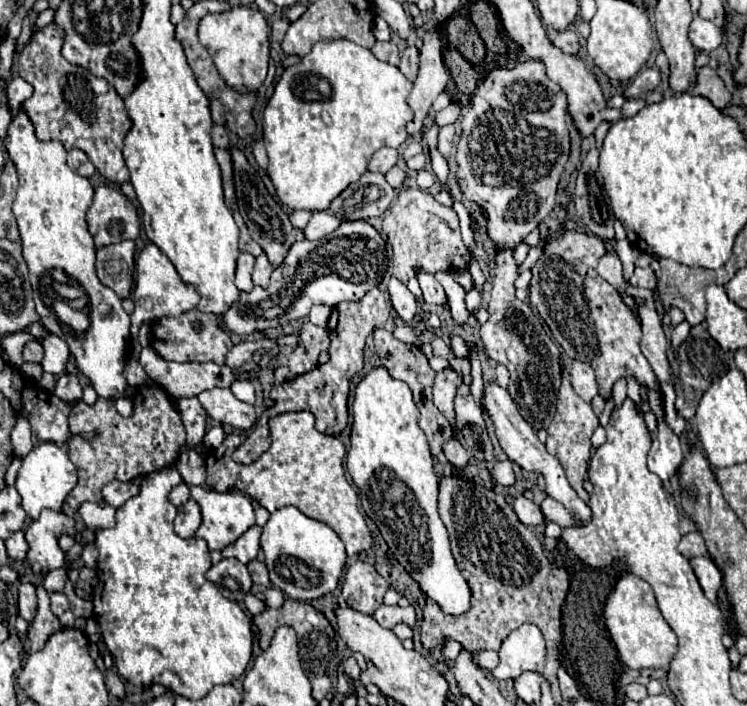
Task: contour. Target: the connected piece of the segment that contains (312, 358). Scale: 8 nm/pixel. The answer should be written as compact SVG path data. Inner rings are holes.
M305 322L299 330L299 346L289 356L289 378L305 374L317 366L319 352L329 348L329 332L311 322Z

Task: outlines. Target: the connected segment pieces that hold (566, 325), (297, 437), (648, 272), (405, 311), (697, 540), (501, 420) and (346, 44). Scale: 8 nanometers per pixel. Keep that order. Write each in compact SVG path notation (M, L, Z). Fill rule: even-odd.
M561 230L561 234L551 236L543 246L543 256L531 268L533 278L529 284L529 300L551 328L553 338L561 344L565 354L591 364L597 376L599 394L603 398L609 398L619 376L629 374L633 374L645 388L657 390L659 382L651 370L651 364L639 350L641 322L623 304L621 294L595 270L603 254L605 244L595 234Z
M307 410L287 412L271 418L269 430L273 438L271 448L247 466L233 462L233 458L225 450L223 456L209 456L209 484L217 492L225 492L229 488L247 492L269 512L275 512L277 508L289 504L303 510L303 514L307 514L309 518L331 526L337 532L337 536L345 542L349 556L371 548L371 532L359 512L357 490L345 480L345 446L341 444L341 440L315 430L313 414ZM231 470L233 482L229 484Z
M635 268L629 284L631 284L631 286L641 286L641 288L655 290L657 278L655 278L655 272L653 272L651 268Z
M391 278L389 284L387 284L387 290L389 290L389 296L391 296L391 304L393 308L397 310L397 314L405 320L405 322L413 322L415 314L417 314L417 300L415 296L409 292L409 288L399 282L397 278Z
M695 530L691 534L685 534L681 538L681 544L679 544L679 552L691 560L695 556L707 556L707 548L705 548L705 542L703 542L703 536Z
M485 384L483 410L485 410L485 412L489 414L489 418L493 420L497 438L499 438L499 442L501 442L501 448L503 448L505 454L509 456L509 460L517 462L523 470L531 470L531 472L543 474L543 476L545 476L545 482L547 482L547 494L553 496L557 502L561 502L561 504L573 514L573 518L579 522L579 526L585 526L585 524L591 520L591 508L589 508L589 506L575 494L575 490L569 486L561 464L557 462L555 456L551 456L551 454L547 452L545 444L537 438L535 430L523 420L523 416L519 414L517 404L511 400L509 392L507 392L505 388L501 388L499 384Z
M345 38L317 42L299 64L285 68L263 112L269 176L281 202L291 210L327 210L335 196L367 172L367 164L379 148L399 148L407 140L405 124L413 118L407 104L411 88L413 84L397 66L377 60L371 50Z

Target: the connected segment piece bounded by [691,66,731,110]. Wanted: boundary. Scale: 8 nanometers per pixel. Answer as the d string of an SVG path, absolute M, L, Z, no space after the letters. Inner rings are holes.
M703 66L697 72L697 82L691 88L691 94L709 98L713 102L713 106L719 108L719 110L723 110L731 102L731 92L723 84L723 80L717 76L717 72L709 66Z

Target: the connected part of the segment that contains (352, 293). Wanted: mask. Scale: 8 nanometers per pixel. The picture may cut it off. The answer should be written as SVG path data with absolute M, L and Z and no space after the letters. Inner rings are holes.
M365 220L341 222L341 226L323 240L295 242L285 262L273 270L267 288L255 286L251 292L241 292L239 300L227 314L221 314L221 322L227 330L247 336L251 332L263 332L267 328L285 326L291 320L301 320L315 304L337 306L339 302L357 302L375 288L387 270L387 248L381 234ZM247 294L269 296L247 296Z

